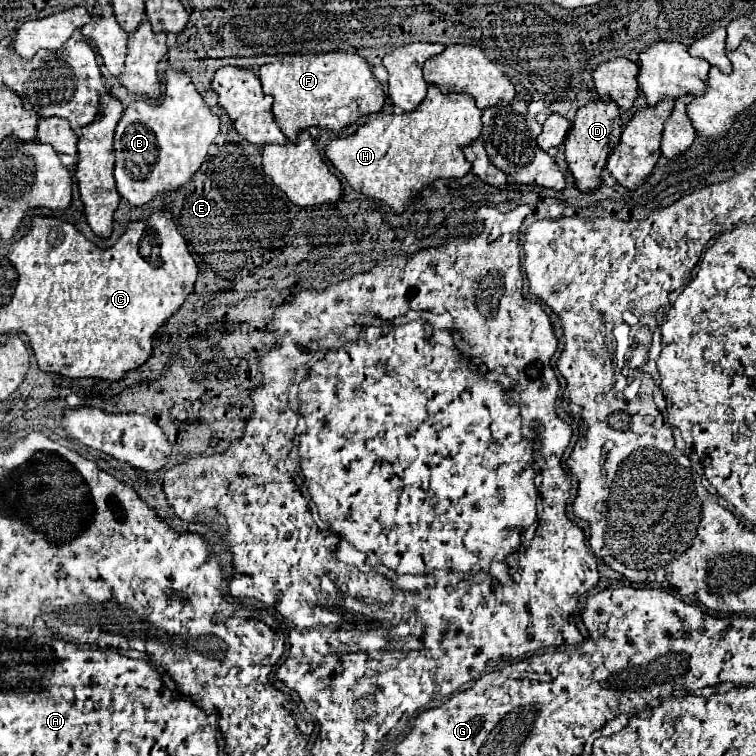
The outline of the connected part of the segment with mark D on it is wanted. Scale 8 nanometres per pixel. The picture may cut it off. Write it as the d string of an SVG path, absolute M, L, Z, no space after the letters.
M597 100L577 110L571 136L567 136L565 140L565 162L575 178L575 186L581 192L593 192L601 186L601 172L613 146L617 146L619 136L621 136L621 116L617 104L613 102L603 104L601 100Z

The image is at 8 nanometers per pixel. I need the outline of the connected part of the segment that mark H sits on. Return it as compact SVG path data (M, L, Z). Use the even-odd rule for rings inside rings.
M429 86L425 100L409 114L381 114L359 128L357 134L349 138L337 138L329 142L325 156L343 174L343 178L353 186L353 190L389 204L395 214L407 210L413 198L421 196L423 188L439 178L463 178L471 166L463 156L463 146L473 144L481 138L481 110L477 110L473 98L465 94L441 94L437 86Z

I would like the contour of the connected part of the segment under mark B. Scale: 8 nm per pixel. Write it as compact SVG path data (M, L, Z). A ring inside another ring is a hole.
M167 70L165 78L165 96L129 104L115 130L117 192L135 208L149 204L157 194L173 192L189 184L219 134L219 118L203 102L189 74Z

